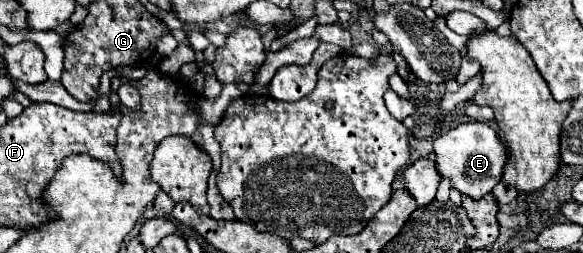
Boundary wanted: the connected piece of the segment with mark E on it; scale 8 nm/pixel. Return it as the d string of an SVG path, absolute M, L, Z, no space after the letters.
M466 122L454 130L438 134L434 140L434 152L438 172L452 180L452 188L472 198L482 198L484 194L492 192L492 188L502 180L508 160L506 142L488 122Z

